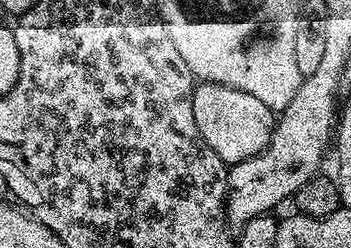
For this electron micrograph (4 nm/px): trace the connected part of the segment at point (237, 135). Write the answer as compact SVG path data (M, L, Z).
M209 81L193 88L192 106L194 123L198 123L202 139L208 144L210 151L214 151L214 155L218 155L218 159L222 159L227 166L237 165L263 153L270 143L278 120L277 114L270 107L266 107L262 99L254 99L254 95L246 95L246 91Z

